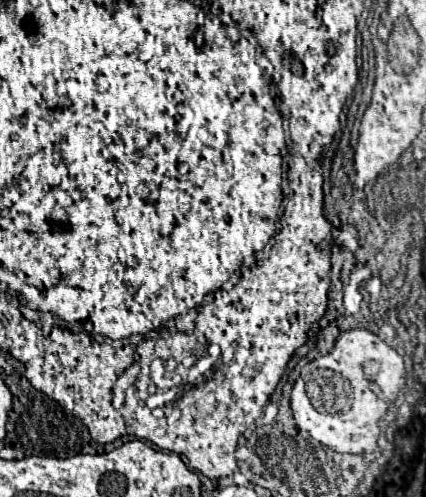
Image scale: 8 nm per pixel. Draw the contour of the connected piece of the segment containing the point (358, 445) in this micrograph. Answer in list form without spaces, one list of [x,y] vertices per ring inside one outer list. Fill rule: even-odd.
[[[352,329],[338,337],[334,351],[330,355],[318,357],[312,363],[308,363],[300,379],[296,381],[292,389],[292,413],[296,419],[296,425],[322,445],[338,451],[338,453],[374,453],[378,449],[378,433],[380,433],[380,419],[384,413],[392,407],[398,393],[406,385],[406,365],[404,359],[386,345],[378,335],[366,331],[366,329]]]

